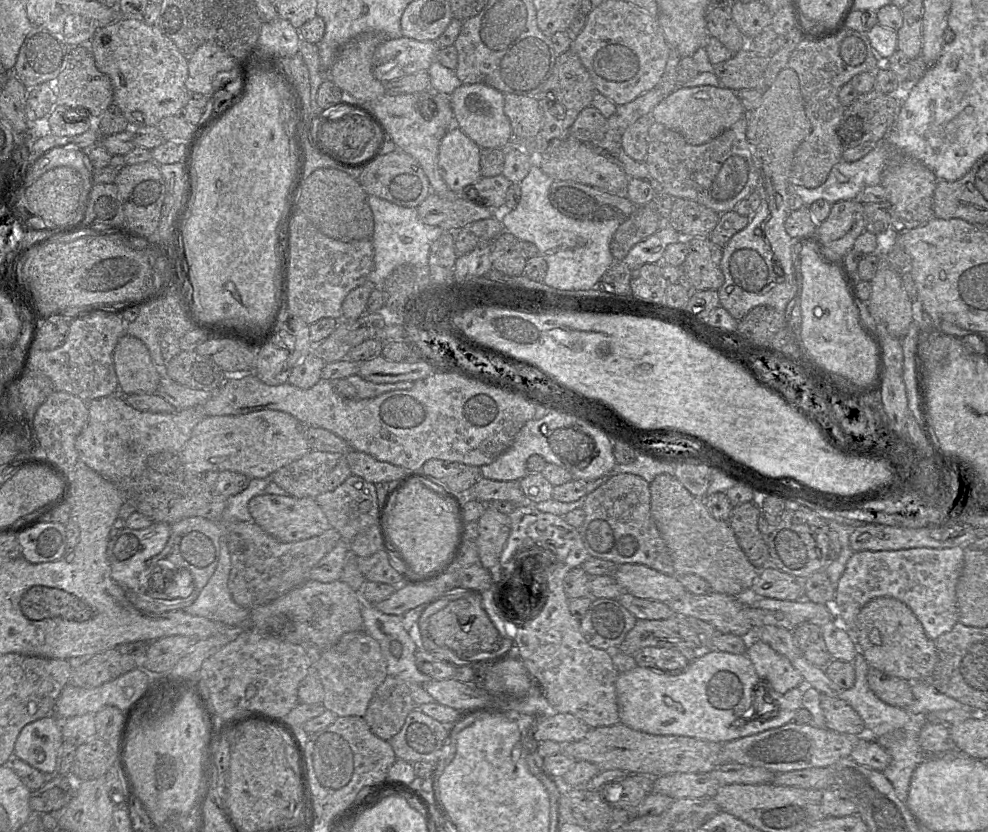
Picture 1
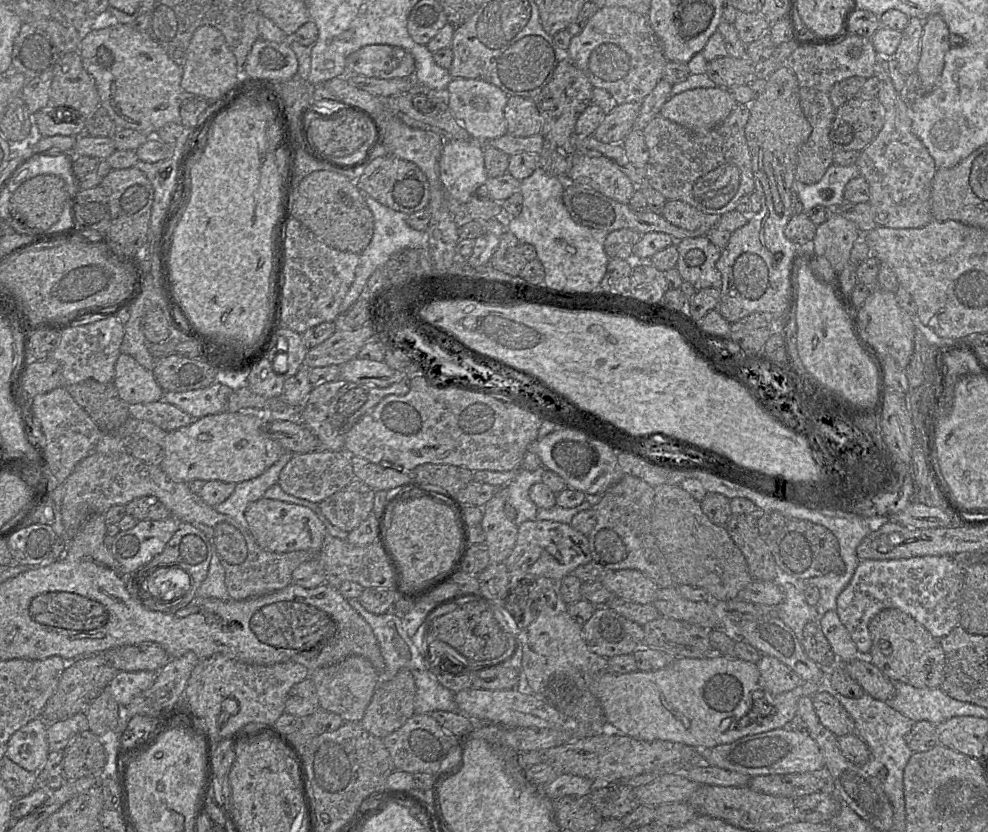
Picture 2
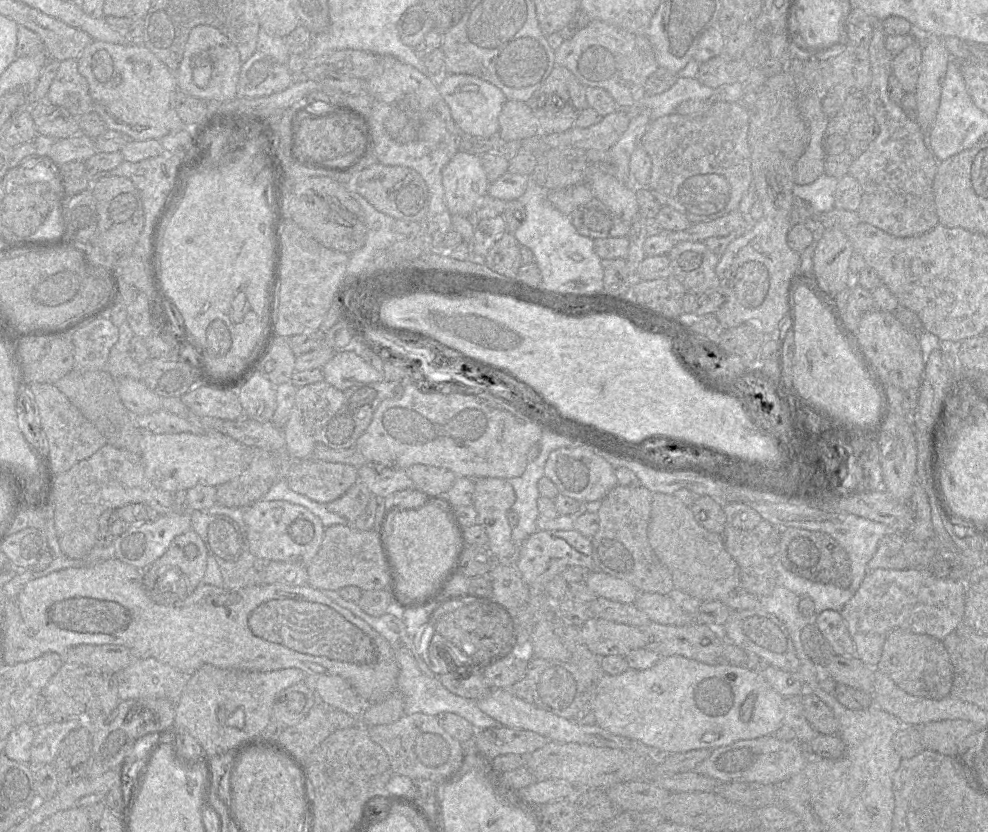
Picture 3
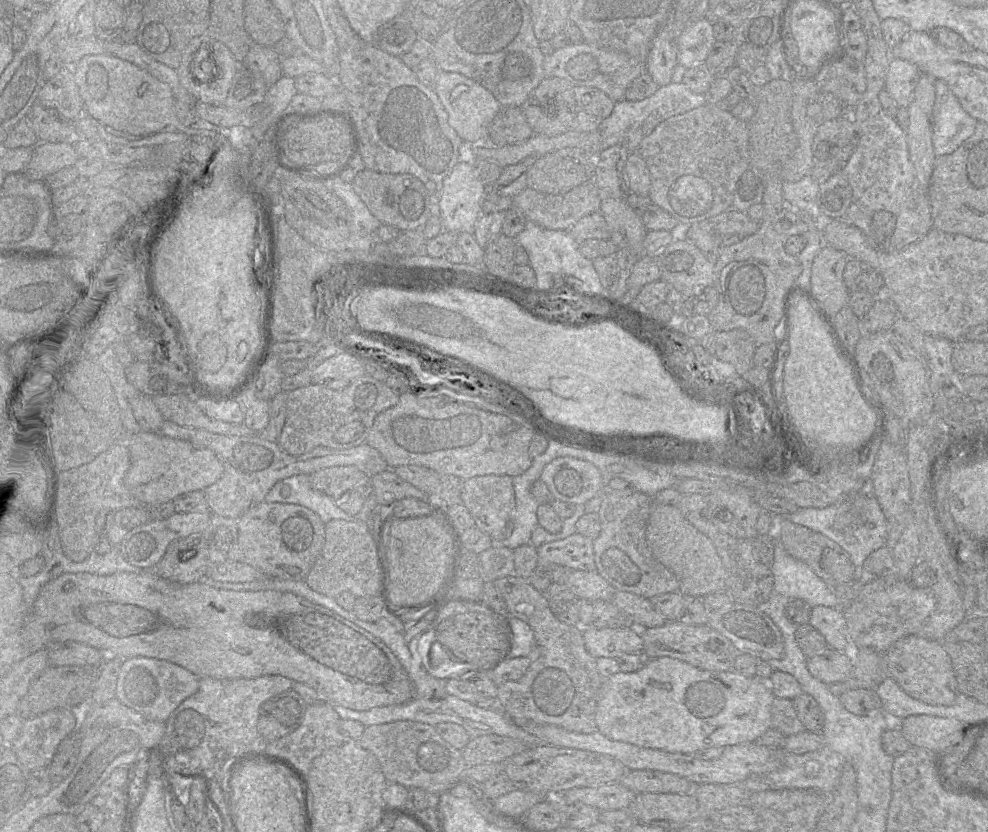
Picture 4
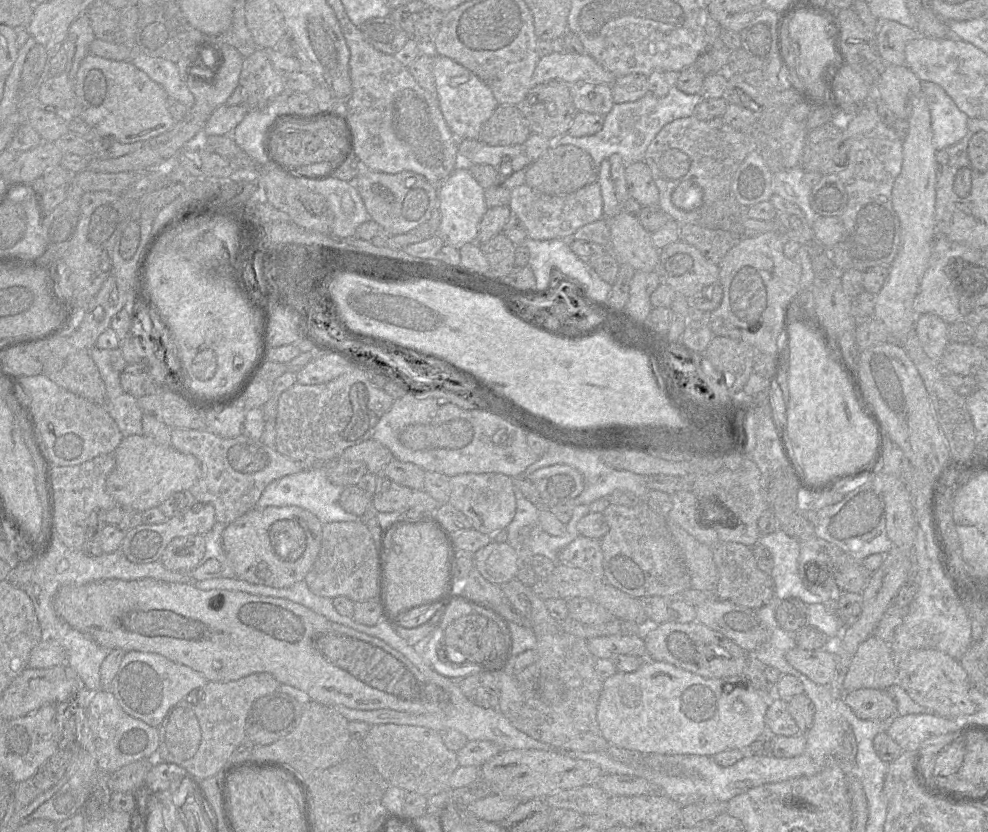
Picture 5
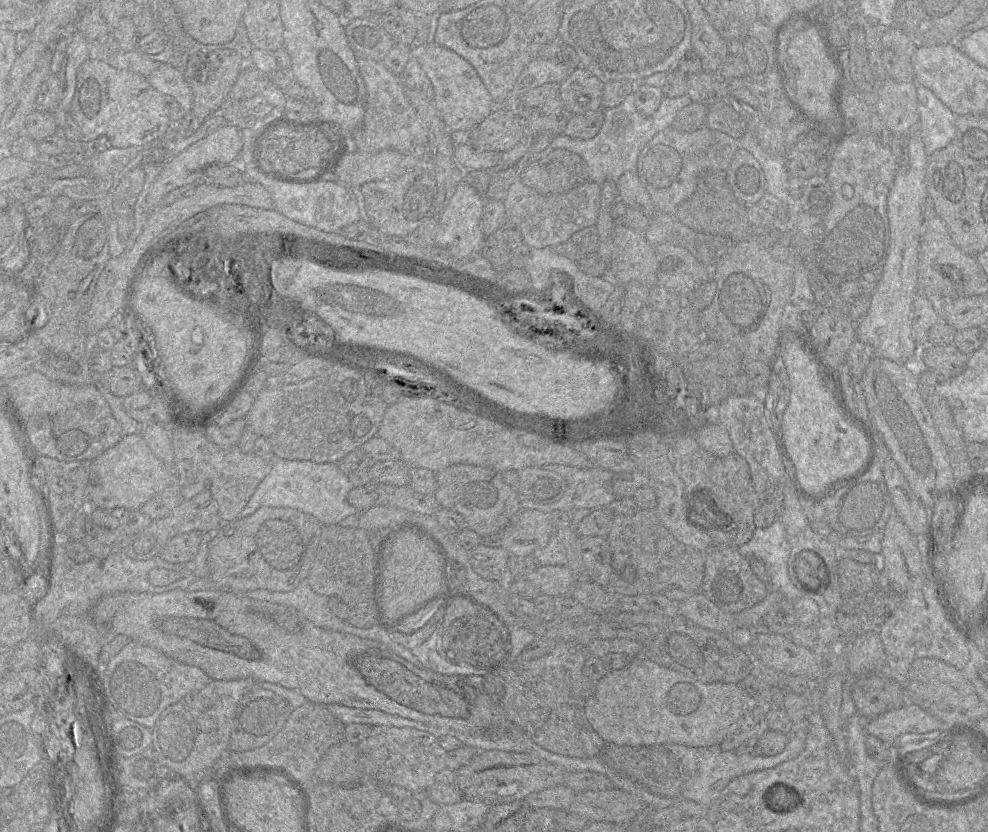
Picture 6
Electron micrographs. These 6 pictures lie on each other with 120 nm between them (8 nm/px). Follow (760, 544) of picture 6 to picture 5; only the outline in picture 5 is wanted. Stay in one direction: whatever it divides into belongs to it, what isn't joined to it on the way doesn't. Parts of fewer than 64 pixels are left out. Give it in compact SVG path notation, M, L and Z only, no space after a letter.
M778 528L770 534L761 535L758 543L765 546L773 558L770 576L776 598L780 600L797 598L806 605L822 603L818 595L805 587L799 575L800 545L797 539L790 537Z

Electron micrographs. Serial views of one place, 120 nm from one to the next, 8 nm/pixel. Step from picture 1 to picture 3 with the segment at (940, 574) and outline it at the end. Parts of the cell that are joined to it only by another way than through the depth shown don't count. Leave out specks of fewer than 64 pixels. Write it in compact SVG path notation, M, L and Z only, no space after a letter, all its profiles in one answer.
M909 568L909 569L875 569L869 571L862 581L859 589L853 595L853 597L845 604L845 606L840 611L841 616L843 617L849 634L853 639L856 648L856 656L863 661L866 665L870 667L877 667L882 656L883 646L886 640L887 635L893 629L901 628L917 634L925 634L931 637L934 637L938 640L943 640L947 637L952 631L954 631L959 625L963 623L964 610L965 610L965 599L966 599L966 584L963 581L958 581L950 578L938 578L929 571L928 568Z

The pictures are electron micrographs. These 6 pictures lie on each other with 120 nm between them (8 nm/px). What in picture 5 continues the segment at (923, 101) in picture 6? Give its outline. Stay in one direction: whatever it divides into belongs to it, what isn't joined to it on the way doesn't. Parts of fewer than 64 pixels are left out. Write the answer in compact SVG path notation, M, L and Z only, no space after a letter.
M922 82L921 93L925 96L931 115L932 139L936 151L958 143L967 133L968 116L960 111L944 89L933 82Z

